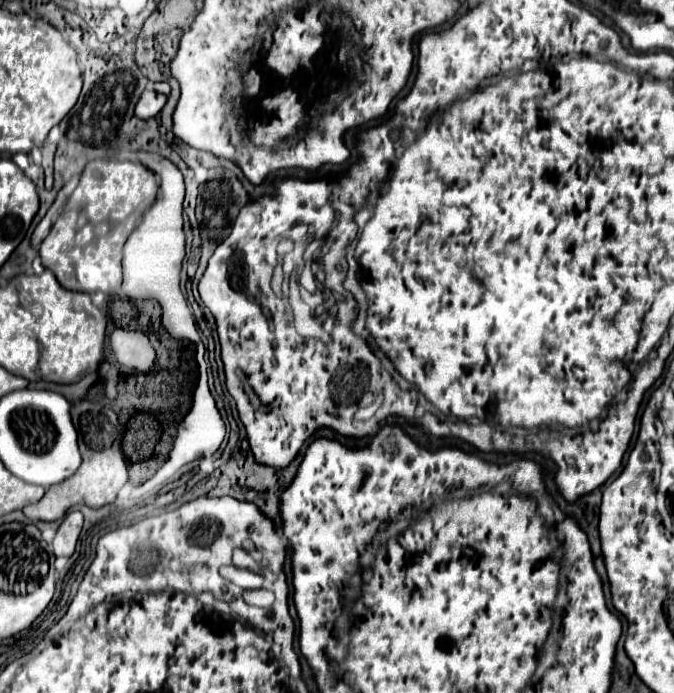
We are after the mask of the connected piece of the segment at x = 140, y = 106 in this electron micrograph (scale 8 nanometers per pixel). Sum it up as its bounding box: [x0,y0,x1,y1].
[135,88,167,120]

